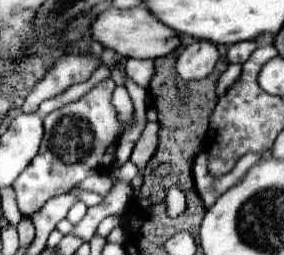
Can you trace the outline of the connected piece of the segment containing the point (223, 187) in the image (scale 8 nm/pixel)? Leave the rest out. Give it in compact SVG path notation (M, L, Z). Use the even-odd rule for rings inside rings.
M203 149L195 157L195 163L193 163L193 181L195 181L195 189L197 189L197 193L199 193L205 209L209 209L217 201L217 197L221 197L227 189L231 189L233 183L237 183L239 179L243 179L243 175L247 175L247 171L259 161L259 157L261 155L249 153L249 155L245 155L245 157L239 159L237 167L231 173L215 177L215 175L209 173L209 167L207 167L209 155L207 155L207 149Z

